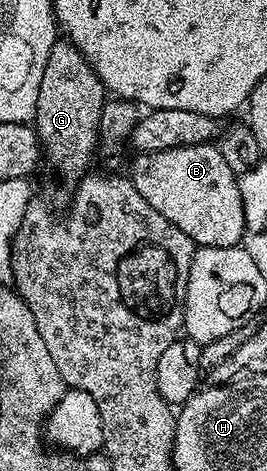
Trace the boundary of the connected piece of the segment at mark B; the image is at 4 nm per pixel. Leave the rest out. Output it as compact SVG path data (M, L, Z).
M215 143L145 152L135 158L130 179L138 194L196 245L232 250L246 236L238 176L226 166L226 158Z

